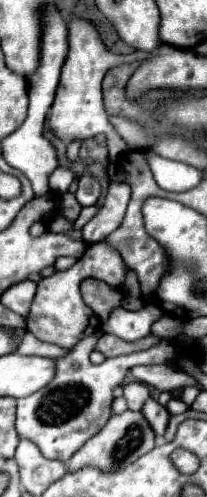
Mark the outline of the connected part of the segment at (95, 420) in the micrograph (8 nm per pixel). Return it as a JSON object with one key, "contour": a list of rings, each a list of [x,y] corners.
{"contour":[[[90,335],[82,339],[68,355],[56,361],[56,377],[48,387],[42,387],[34,395],[18,399],[16,411],[16,431],[20,437],[34,441],[42,455],[48,459],[66,461],[76,453],[110,417],[112,389],[124,381],[124,375],[134,365],[154,365],[154,363],[170,363],[178,355],[178,345],[172,341],[162,341],[146,351],[138,351],[132,355],[120,355],[106,359],[100,365],[94,365],[88,355],[92,353],[98,337]]]}

